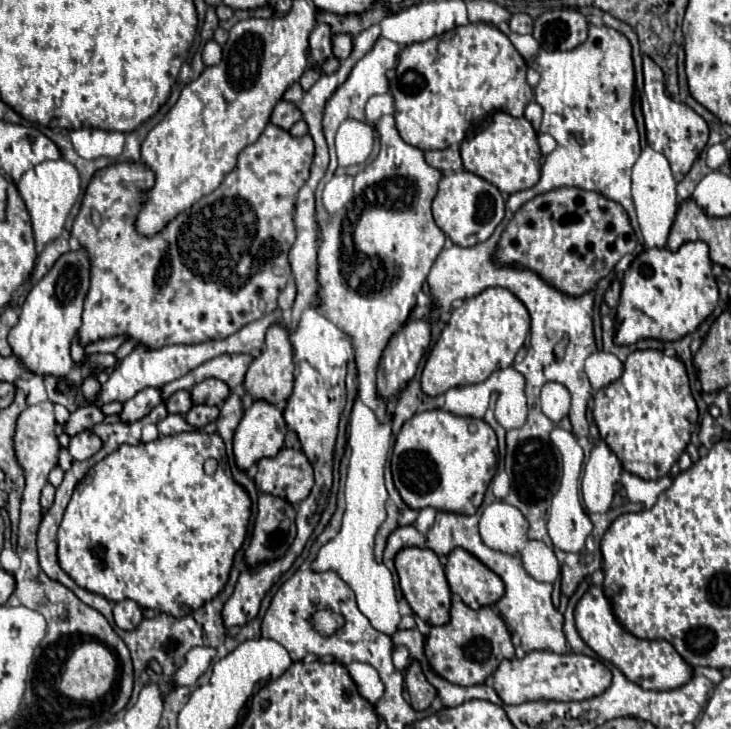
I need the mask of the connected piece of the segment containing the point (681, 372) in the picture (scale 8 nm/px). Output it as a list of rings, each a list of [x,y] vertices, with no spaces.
[[[635,350],[625,360],[623,376],[599,390],[593,398],[593,420],[599,428],[601,440],[617,454],[623,468],[643,480],[659,480],[669,474],[679,454],[687,448],[691,432],[697,426],[697,404],[689,390],[685,366],[679,358],[665,356],[659,350]]]

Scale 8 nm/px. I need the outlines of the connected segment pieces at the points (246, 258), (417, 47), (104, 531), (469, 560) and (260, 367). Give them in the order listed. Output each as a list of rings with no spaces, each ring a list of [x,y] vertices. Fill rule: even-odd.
[[[269,124],[255,144],[241,150],[235,168],[217,190],[177,214],[151,238],[139,234],[135,222],[147,202],[149,188],[155,184],[153,170],[143,162],[117,162],[97,170],[87,184],[71,230],[91,258],[91,288],[89,298],[85,298],[83,324],[77,332],[79,344],[85,348],[91,342],[113,336],[129,336],[149,348],[201,344],[227,338],[241,326],[277,310],[277,298],[291,276],[287,256],[295,242],[295,198],[309,178],[313,154],[313,138],[309,134],[297,138],[289,130]],[[229,192],[235,192],[235,202],[229,202]]]
[[[489,24],[459,26],[443,36],[429,38],[405,46],[397,64],[397,80],[391,86],[395,96],[395,122],[401,138],[419,150],[441,150],[459,146],[475,120],[483,120],[493,112],[523,116],[525,106],[533,100],[533,90],[527,84],[527,64],[515,50],[511,40]]]
[[[193,430],[193,432],[175,434],[175,436],[159,436],[157,440],[147,442],[147,444],[143,444],[143,442],[137,444],[137,446],[123,444],[115,452],[105,456],[101,462],[97,462],[85,474],[85,478],[75,486],[75,492],[73,492],[73,496],[69,500],[69,506],[67,506],[65,516],[63,516],[63,522],[59,526],[59,536],[57,536],[57,540],[59,540],[59,564],[81,588],[87,588],[89,592],[101,594],[103,598],[107,598],[111,602],[131,598],[141,608],[153,608],[153,610],[171,614],[175,618],[183,618],[183,616],[199,610],[203,604],[213,600],[223,590],[223,586],[225,586],[225,582],[229,578],[231,566],[233,566],[235,552],[245,542],[249,516],[251,516],[251,498],[249,498],[247,490],[235,482],[235,478],[231,474],[231,468],[227,464],[225,444],[221,442],[221,436],[217,432],[205,434],[201,430]],[[207,458],[215,458],[219,462],[219,468],[217,468],[217,472],[213,476],[207,476],[203,472],[203,462]]]
[[[461,548],[449,554],[449,562],[444,566],[444,571],[451,592],[473,610],[491,606],[505,594],[501,578],[493,574],[485,564],[481,564],[473,554]]]
[[[275,322],[269,326],[265,334],[265,346],[259,358],[253,360],[253,364],[247,370],[245,376],[245,388],[255,400],[265,400],[271,404],[281,404],[289,398],[293,390],[293,346],[289,342],[289,330],[283,322]]]

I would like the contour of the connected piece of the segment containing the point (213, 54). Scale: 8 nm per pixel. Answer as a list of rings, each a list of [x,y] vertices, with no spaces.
[[[209,40],[203,48],[203,62],[219,62],[221,60],[221,46]]]

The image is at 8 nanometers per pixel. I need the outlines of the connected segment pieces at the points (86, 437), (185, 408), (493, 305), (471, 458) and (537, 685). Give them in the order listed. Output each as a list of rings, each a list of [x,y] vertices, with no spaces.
[[[83,430],[71,438],[71,444],[67,450],[73,456],[73,460],[87,460],[95,452],[99,452],[101,446],[103,446],[101,438],[97,438],[91,430]]]
[[[179,390],[173,396],[169,396],[169,400],[165,404],[167,404],[169,414],[183,414],[185,416],[191,410],[191,406],[193,406],[191,392],[189,390]]]
[[[487,288],[475,298],[467,298],[453,310],[441,338],[429,352],[423,368],[421,388],[429,396],[439,396],[455,386],[485,382],[491,372],[511,366],[517,350],[529,332],[529,312],[523,302],[505,288]]]
[[[447,410],[415,414],[395,440],[391,470],[403,502],[413,508],[435,508],[471,516],[483,502],[495,472],[497,436],[485,420],[459,418]]]
[[[535,650],[525,654],[523,658],[513,658],[501,662],[497,672],[493,674],[493,688],[497,694],[503,698],[505,704],[523,704],[523,702],[537,702],[537,700],[557,700],[557,702],[573,702],[573,700],[587,700],[603,694],[611,684],[611,670],[585,654],[575,654],[575,652],[565,652],[565,654],[555,654],[555,652],[545,652],[545,650]]]

